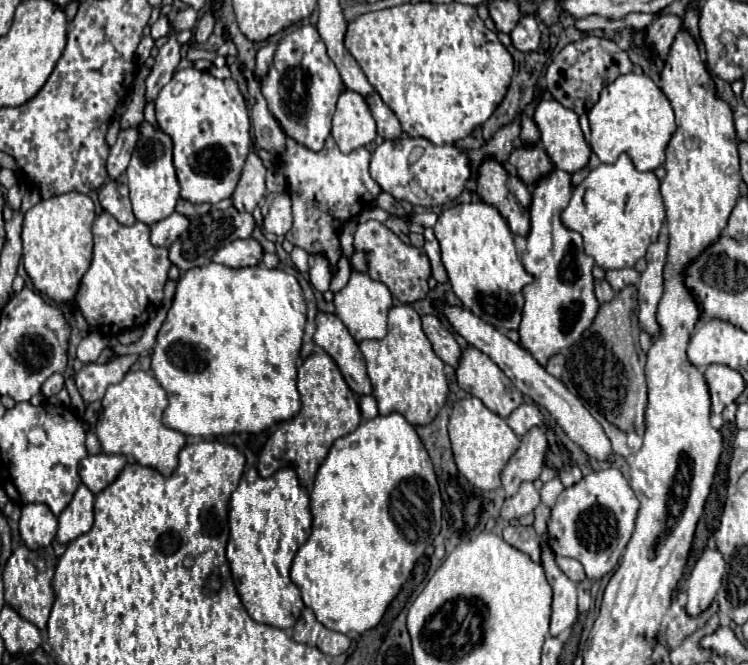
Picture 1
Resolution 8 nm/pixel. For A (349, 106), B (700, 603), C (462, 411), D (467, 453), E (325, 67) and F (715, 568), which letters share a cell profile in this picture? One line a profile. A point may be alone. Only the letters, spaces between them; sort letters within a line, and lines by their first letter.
A
B F
C D
E

